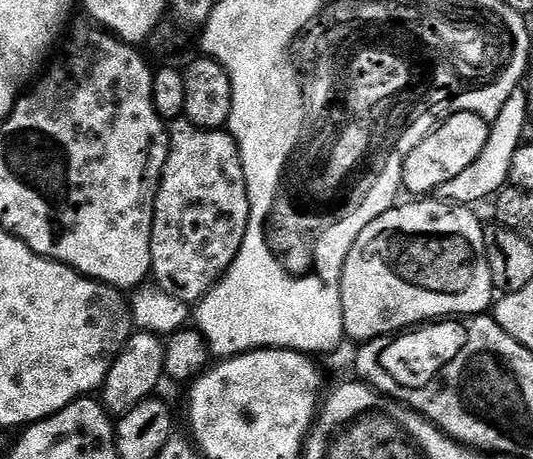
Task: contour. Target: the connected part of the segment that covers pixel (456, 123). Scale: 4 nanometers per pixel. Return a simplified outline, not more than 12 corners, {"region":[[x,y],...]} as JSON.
{"region":[[489,120],[437,124],[402,165],[403,190],[431,196],[474,165]]}

